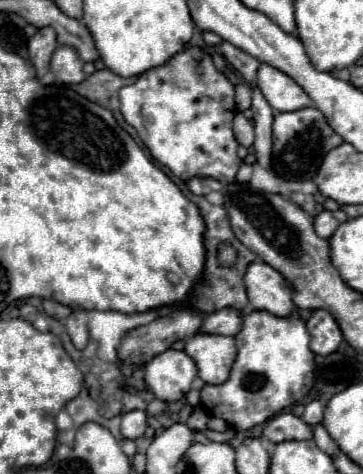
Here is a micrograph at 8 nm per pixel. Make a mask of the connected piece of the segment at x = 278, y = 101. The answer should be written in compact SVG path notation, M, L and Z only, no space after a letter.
M268 63L260 65L256 73L256 85L276 111L304 109L312 103L306 91L294 79L290 79L286 73Z

